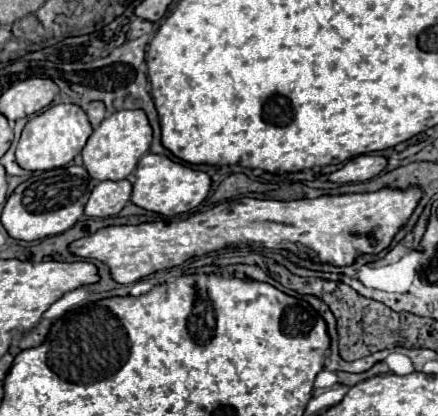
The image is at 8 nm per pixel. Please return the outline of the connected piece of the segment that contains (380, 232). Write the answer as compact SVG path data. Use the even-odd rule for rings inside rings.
M409 187L405 191L399 189L379 189L375 193L349 193L349 195L325 195L317 199L295 199L295 201L263 201L253 197L241 197L225 201L211 211L193 213L187 219L177 221L147 221L139 225L109 225L101 227L93 235L81 237L69 245L69 251L83 259L97 259L109 267L113 281L129 285L135 283L155 271L169 269L173 265L183 263L193 255L203 255L209 251L223 249L227 245L253 245L253 247L269 247L269 249L291 249L299 257L307 257L317 263L333 263L333 265L351 265L359 255L377 255L383 249L391 247L391 241L401 225L409 219L417 201L421 199L419 187ZM297 243L305 247L305 251L297 251Z

